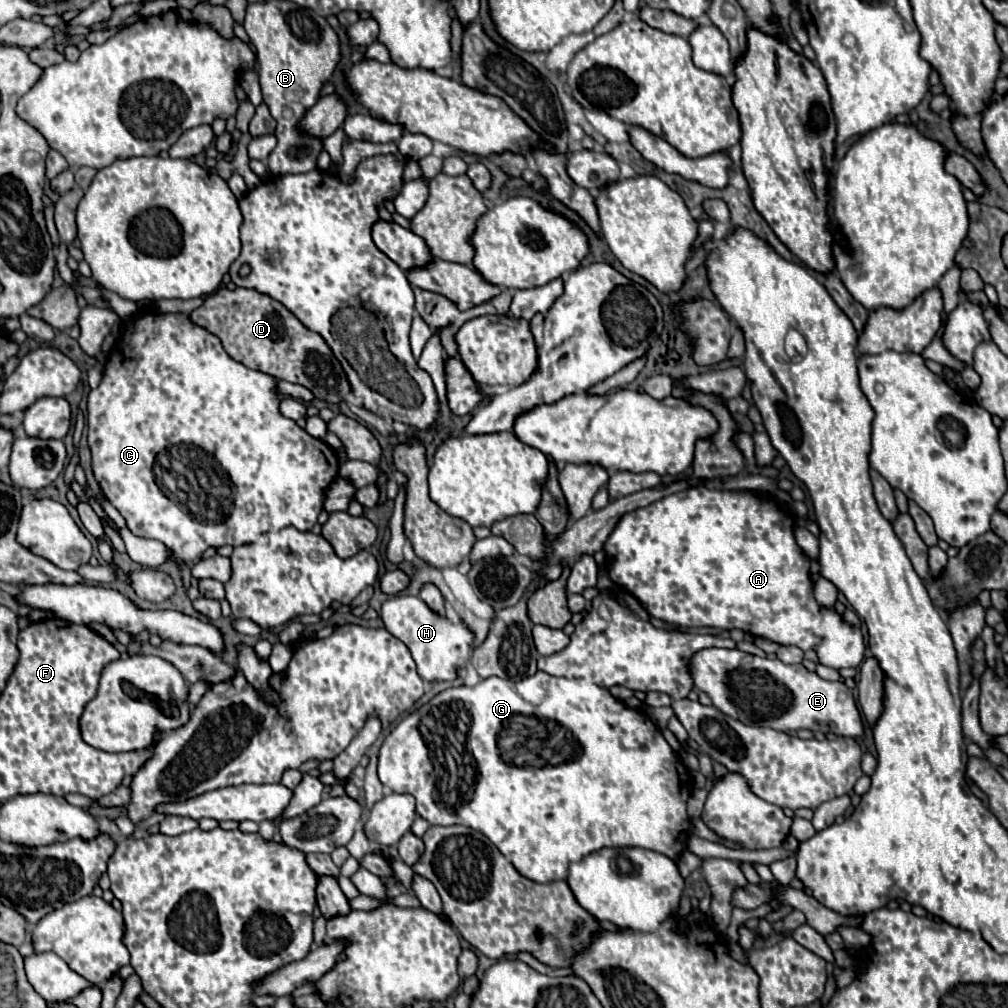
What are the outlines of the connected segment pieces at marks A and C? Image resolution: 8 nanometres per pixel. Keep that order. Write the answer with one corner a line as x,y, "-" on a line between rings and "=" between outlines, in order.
706,487
686,489
680,493
668,495
666,499
660,499
658,503
650,503
648,507
626,513
618,521
614,531
610,533
608,541
604,543
604,549
606,549
606,555
614,557
614,561
610,563
610,569
608,569
610,579
614,583
618,583
620,587
628,589
636,599
640,599
646,605
646,609
650,611
652,617
656,617
664,623
674,623
674,625
688,627
688,629
702,629
702,627
742,629
756,637
766,637
778,645
796,645
802,651
814,649
814,645
818,643
816,627
818,627
818,609
820,607
812,595
814,585
808,575
810,561
802,555
802,549
794,541
794,519
784,509
778,509
778,503
774,503
774,501
756,497
750,491
710,491
=
154,307
138,311
132,319
124,321
122,333
118,335
122,341
122,355
116,351
110,351
106,365
104,365
104,377
96,389
88,395
88,447
92,451
92,471
94,477
106,495
106,499
120,511
120,515
126,519
128,529
146,539
156,539
164,543
172,551
172,561
194,565
200,561
200,555
210,547
240,547
246,543
254,543
258,533
270,531
270,529
282,529
284,527
296,527
298,531
310,531
318,515
322,511
322,499
324,489
336,479
338,475
338,455
330,449
328,443
322,439
310,437
304,429
296,425
296,421
286,419
280,411
280,399
276,389
276,379
272,375
266,375
262,371
248,369
244,363
238,363
226,355
222,341
216,335
210,335
204,327
198,327
196,323
190,323
188,313
160,313

